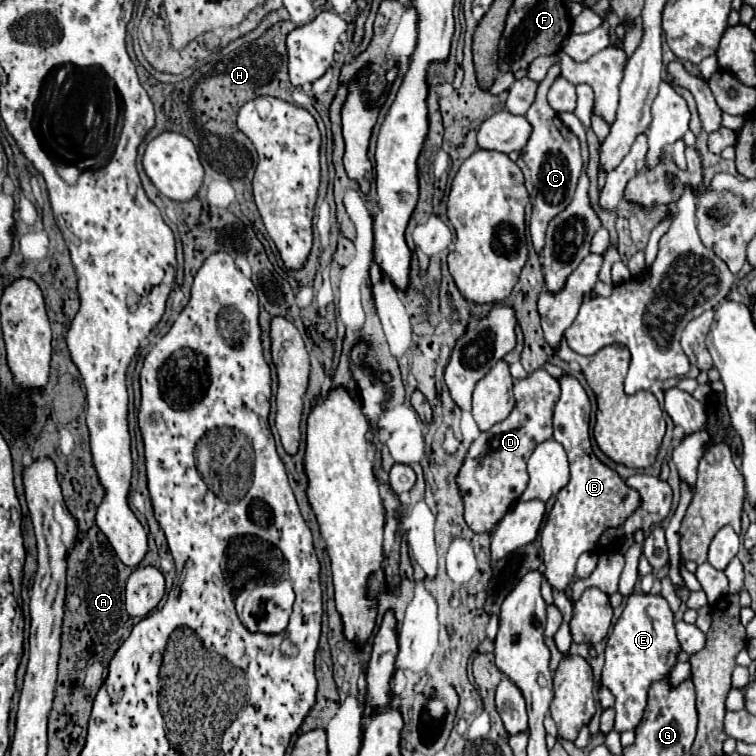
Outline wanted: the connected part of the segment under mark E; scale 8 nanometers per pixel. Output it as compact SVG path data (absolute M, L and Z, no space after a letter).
M634 591L626 601L620 619L616 621L604 651L606 663L602 669L602 685L608 687L616 697L614 731L622 733L634 731L638 727L644 715L650 685L670 675L680 651L682 649L676 639L674 615L668 601L662 595Z

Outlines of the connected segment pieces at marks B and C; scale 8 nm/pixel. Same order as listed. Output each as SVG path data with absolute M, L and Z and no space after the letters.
M570 375L560 379L562 397L554 409L554 439L564 447L570 461L570 481L560 489L552 511L542 527L544 579L556 591L566 591L574 581L576 561L582 553L608 553L612 545L602 545L600 537L606 529L622 527L624 519L640 505L636 489L628 487L616 471L596 459L590 443L590 399L584 387Z
M554 65L547 72L546 79L540 83L536 101L532 103L532 107L526 113L526 119L532 125L532 135L530 135L526 147L522 149L520 159L516 161L518 167L522 169L524 177L526 177L526 189L530 193L530 201L532 201L530 237L532 237L532 245L534 245L536 253L540 253L542 247L544 247L544 233L546 233L548 223L560 211L564 211L568 207L568 203L572 201L576 185L578 185L578 177L582 173L580 143L578 143L576 135L568 127L564 127L564 123L560 121L558 113L546 101L548 89L552 87L552 83L556 81L556 77L560 77L560 74L560 66Z

